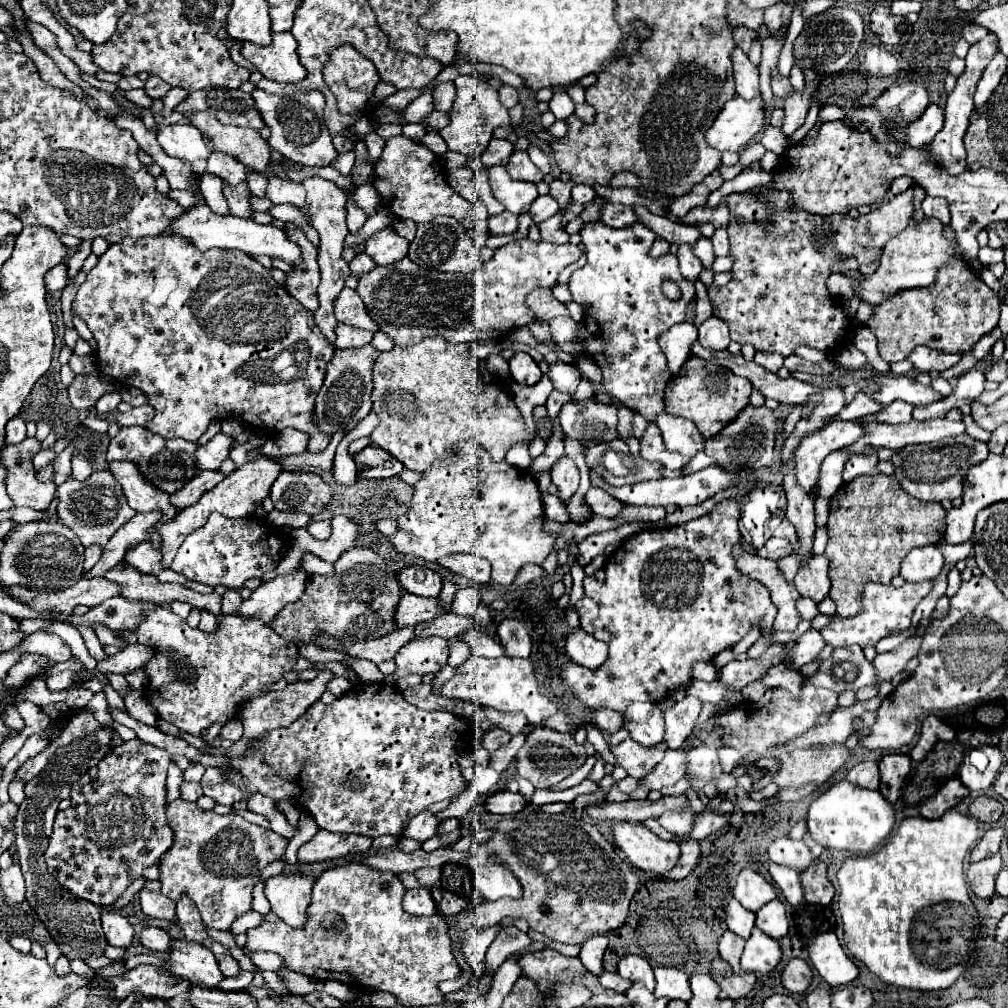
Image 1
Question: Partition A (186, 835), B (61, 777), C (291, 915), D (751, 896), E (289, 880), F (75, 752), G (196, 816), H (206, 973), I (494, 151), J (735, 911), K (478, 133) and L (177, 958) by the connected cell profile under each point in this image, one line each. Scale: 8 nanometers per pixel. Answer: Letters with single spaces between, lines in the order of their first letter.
A G
B F
C E
D
H L
I
J
K

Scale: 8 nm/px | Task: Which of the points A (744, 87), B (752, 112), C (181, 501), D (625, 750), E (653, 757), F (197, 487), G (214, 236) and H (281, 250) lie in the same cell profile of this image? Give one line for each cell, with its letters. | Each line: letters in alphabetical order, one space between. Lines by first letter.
A
B
C F
D E
G H

